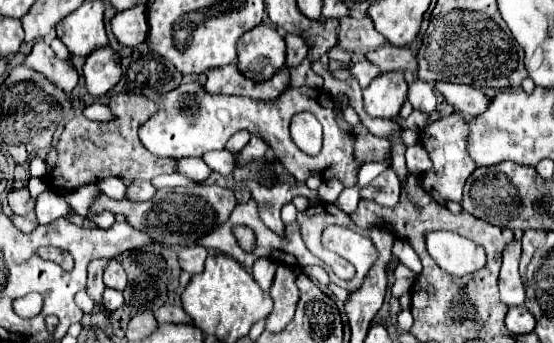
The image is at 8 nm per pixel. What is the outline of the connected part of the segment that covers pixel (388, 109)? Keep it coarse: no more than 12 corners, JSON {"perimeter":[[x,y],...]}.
{"perimeter":[[383,72],[363,90],[371,118],[397,118],[407,100],[403,72]]}

